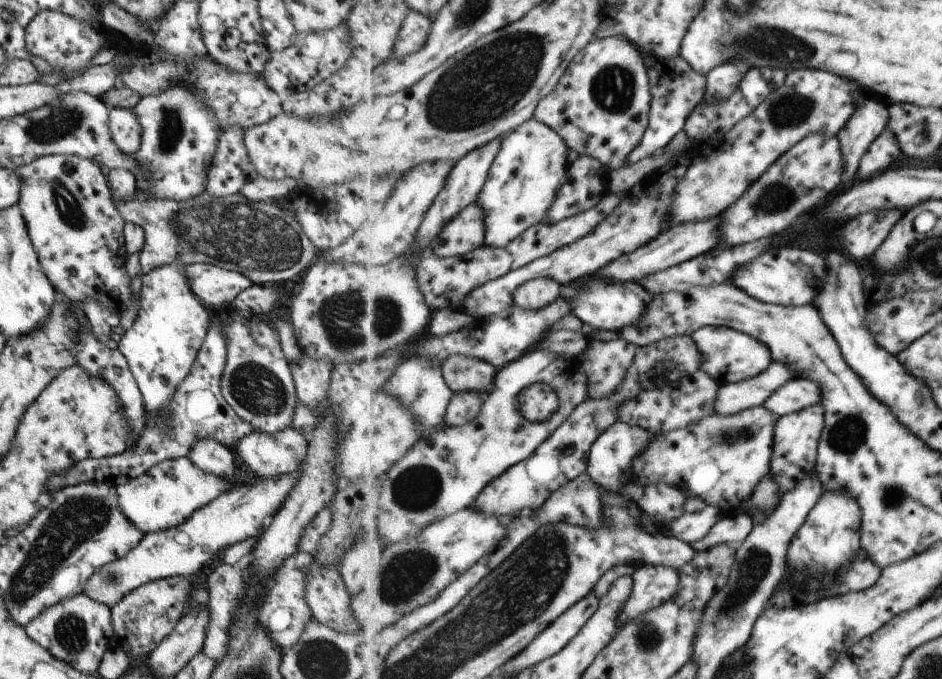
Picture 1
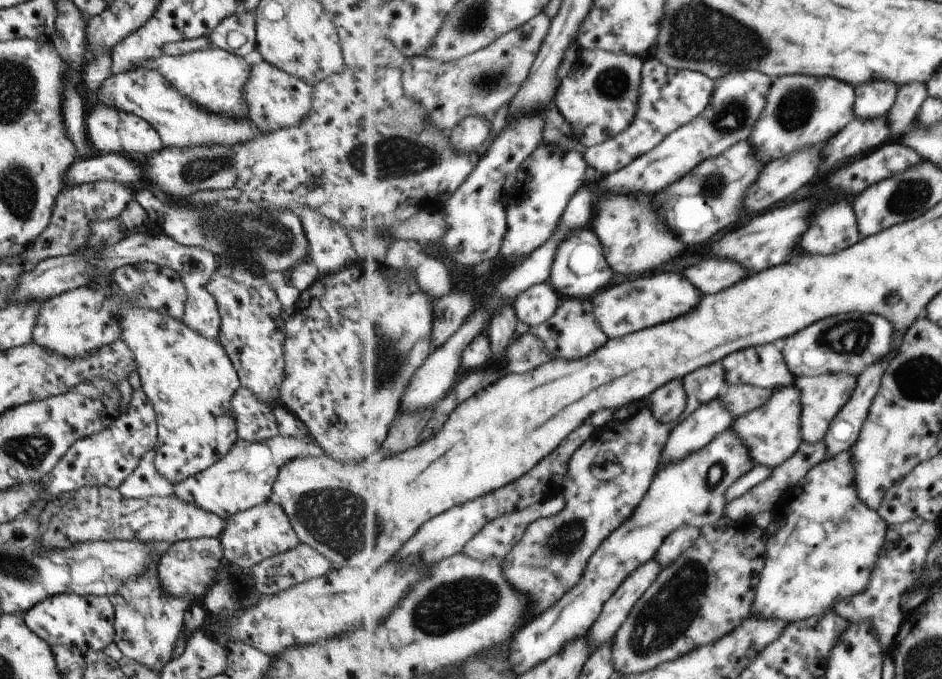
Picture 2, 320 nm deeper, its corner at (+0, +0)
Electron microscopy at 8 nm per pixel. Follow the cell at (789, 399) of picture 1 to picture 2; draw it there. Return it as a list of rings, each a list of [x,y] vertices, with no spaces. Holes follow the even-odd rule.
[[[739,384],[739,386],[730,386],[721,396],[721,400],[725,402],[727,410],[733,414],[733,418],[737,418],[757,410],[769,402],[769,398],[773,398],[775,389],[762,388],[754,385]]]

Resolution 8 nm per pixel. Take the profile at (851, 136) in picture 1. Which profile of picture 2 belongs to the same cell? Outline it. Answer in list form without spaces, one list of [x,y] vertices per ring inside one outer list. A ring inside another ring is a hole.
[[[883,80],[857,86],[855,114],[861,120],[887,117],[898,98],[899,86]]]

